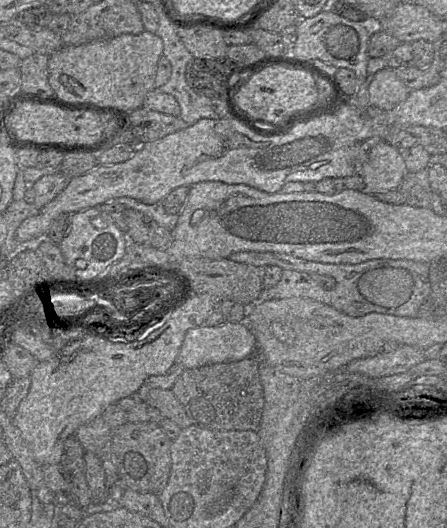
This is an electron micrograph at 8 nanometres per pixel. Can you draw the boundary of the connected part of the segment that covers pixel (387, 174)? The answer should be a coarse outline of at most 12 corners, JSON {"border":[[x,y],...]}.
{"border":[[385,140],[361,170],[370,194],[397,190],[407,173],[400,150]]}

